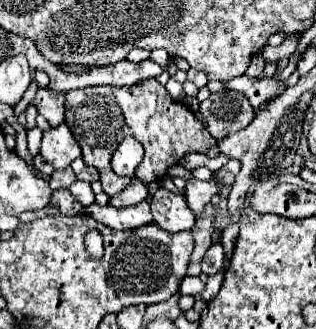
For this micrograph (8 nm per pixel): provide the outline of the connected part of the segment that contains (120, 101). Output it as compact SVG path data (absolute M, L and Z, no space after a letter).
M155 78L143 80L129 88L91 86L67 92L65 124L73 132L73 138L79 142L85 164L99 170L99 182L107 196L121 194L131 184L131 178L117 176L111 168L111 156L127 136L137 138L145 148L145 156L135 170L135 178L143 184L163 178L167 168L177 164L183 156L191 152L207 154L215 146L215 140L195 118L195 114L183 102L173 100L165 86L161 86Z

